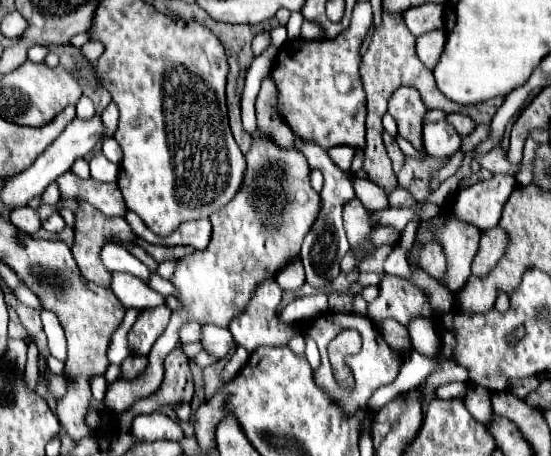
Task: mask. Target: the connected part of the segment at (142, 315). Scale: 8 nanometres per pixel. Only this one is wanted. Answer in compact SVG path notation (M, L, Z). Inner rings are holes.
M167 306L139 310L137 322L133 324L133 328L127 334L131 352L147 356L151 350L151 344L163 334L163 328L167 328L169 316L171 316L171 310Z

